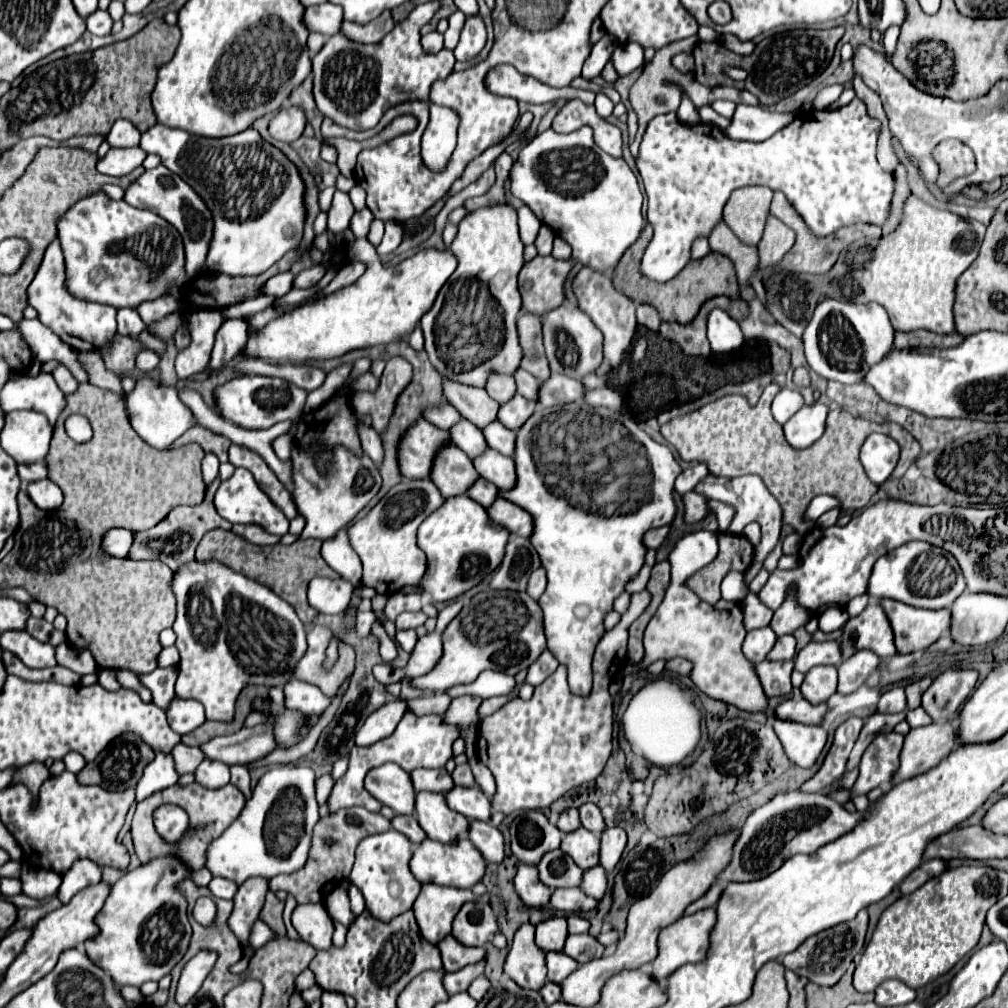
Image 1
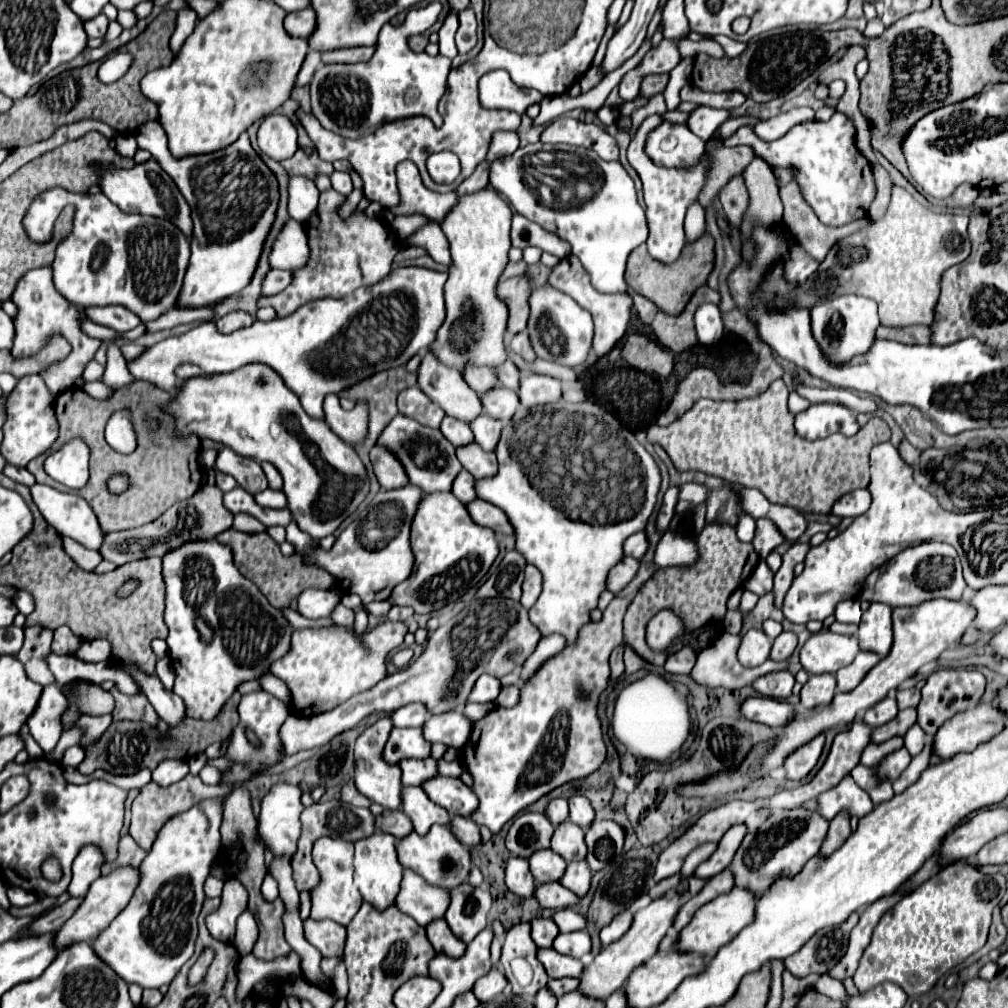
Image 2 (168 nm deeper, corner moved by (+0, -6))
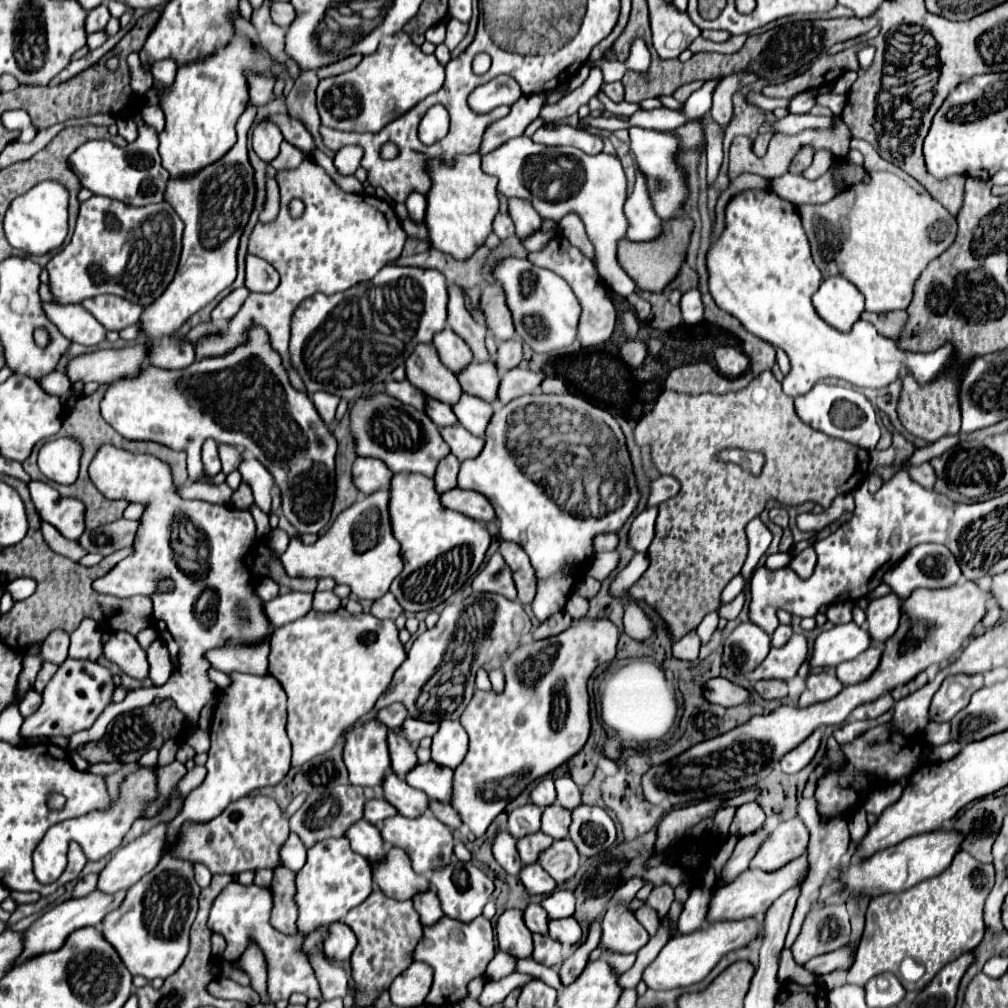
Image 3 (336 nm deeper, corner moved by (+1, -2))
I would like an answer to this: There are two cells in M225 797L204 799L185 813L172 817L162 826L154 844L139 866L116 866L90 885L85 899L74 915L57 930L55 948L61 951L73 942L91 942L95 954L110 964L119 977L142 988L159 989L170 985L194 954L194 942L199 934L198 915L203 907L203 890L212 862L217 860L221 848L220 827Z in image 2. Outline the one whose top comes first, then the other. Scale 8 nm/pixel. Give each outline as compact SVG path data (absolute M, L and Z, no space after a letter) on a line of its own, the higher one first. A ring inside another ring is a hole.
M225 797L204 799L185 813L172 817L162 826L154 844L147 852L142 864L139 864L141 879L138 888L121 913L100 931L91 942L95 954L105 963L110 964L119 977L129 984L138 984L142 988L159 989L162 985L170 985L178 972L182 970L194 954L194 942L199 934L198 915L203 907L203 890L207 875L210 874L212 862L217 860L221 848L220 827L223 819L223 802Z
M133 865L116 866L106 873L101 873L100 877L95 879L88 888L84 901L74 915L57 930L55 948L61 951L73 942L92 942L100 934L100 931L104 930L130 902L134 890L138 888L140 879L140 868Z

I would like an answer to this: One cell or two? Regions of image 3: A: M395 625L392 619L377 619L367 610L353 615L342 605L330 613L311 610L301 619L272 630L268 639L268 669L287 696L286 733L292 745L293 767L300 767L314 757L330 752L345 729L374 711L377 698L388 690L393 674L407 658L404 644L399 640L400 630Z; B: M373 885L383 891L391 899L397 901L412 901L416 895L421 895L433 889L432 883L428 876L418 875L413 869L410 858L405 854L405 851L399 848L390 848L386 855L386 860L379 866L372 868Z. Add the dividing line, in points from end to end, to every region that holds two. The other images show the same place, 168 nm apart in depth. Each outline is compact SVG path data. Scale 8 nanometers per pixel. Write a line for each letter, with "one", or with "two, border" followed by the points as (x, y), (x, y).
A: one
B: one

